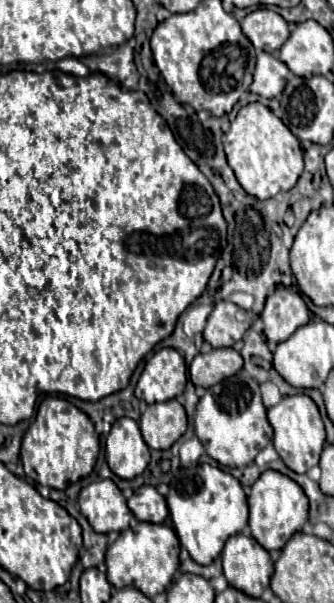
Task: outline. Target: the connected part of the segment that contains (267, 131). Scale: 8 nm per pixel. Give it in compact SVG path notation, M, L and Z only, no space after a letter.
M262 103L242 107L224 137L224 153L242 189L258 199L290 191L302 173L302 147L290 129Z

